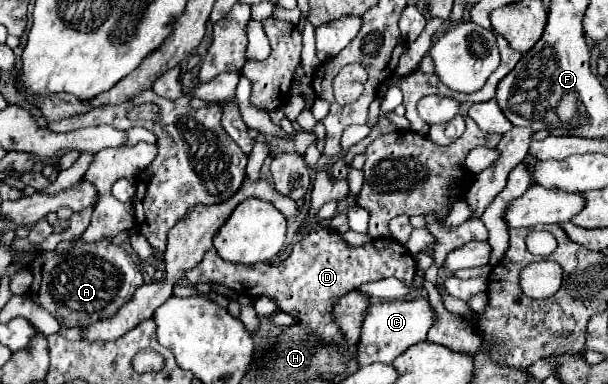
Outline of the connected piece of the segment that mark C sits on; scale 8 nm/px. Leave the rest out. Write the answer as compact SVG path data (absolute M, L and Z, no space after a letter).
M426 297L414 299L414 301L400 299L400 301L372 303L370 311L366 313L366 319L362 323L358 361L362 365L370 365L376 361L392 363L398 355L402 355L412 345L426 341L426 333L430 331L432 323L434 323L434 309Z

